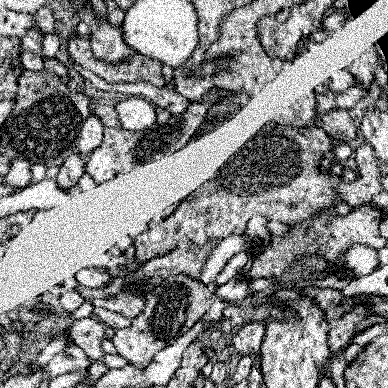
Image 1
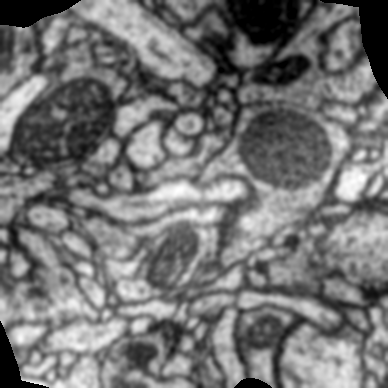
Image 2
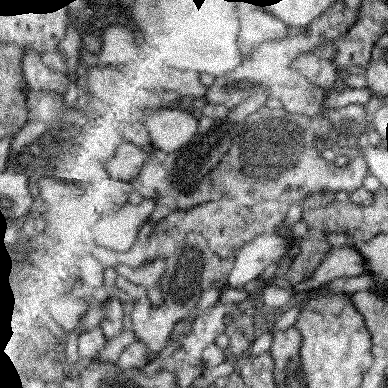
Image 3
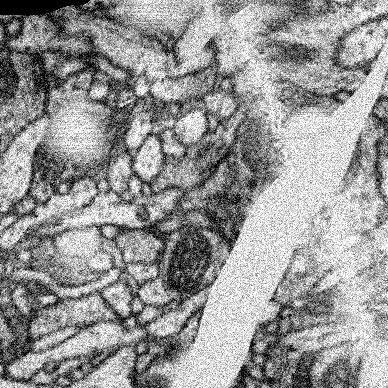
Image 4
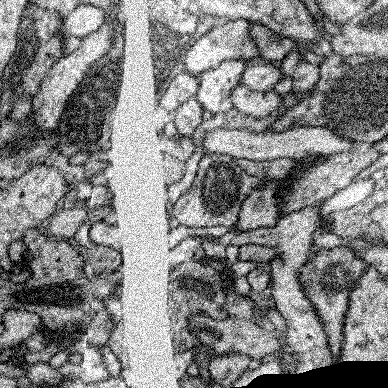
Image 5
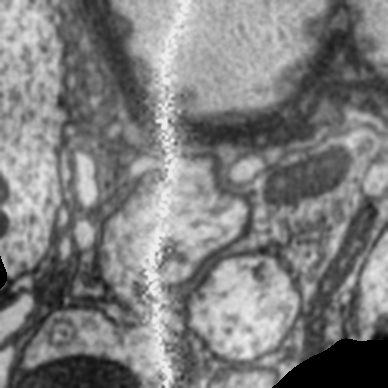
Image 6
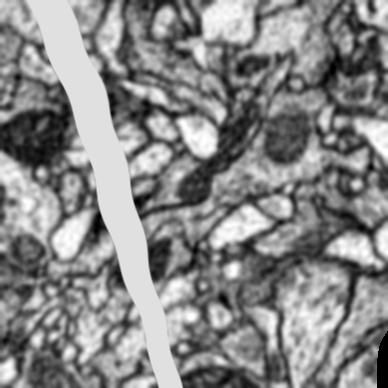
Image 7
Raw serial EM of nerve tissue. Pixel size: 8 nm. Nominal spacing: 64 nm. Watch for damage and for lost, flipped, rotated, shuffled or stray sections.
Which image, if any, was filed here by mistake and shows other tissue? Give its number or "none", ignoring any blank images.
6

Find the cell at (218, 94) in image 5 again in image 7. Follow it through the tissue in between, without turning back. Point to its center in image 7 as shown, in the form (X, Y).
(154, 159)

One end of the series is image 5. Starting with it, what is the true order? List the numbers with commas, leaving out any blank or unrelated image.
5, 2, 4, 1, 3, 7

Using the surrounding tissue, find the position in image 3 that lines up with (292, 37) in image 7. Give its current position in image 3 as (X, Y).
(272, 70)

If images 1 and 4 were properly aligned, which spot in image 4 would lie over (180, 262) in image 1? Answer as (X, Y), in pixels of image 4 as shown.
(196, 214)

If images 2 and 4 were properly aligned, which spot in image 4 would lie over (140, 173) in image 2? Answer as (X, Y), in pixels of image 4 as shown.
(149, 179)

